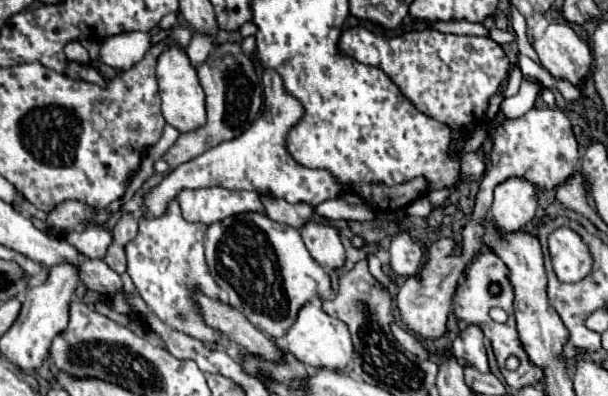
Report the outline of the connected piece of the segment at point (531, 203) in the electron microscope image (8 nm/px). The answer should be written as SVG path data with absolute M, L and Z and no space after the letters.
M512 177L496 187L490 211L500 231L514 233L534 219L536 205L536 187L526 179Z

